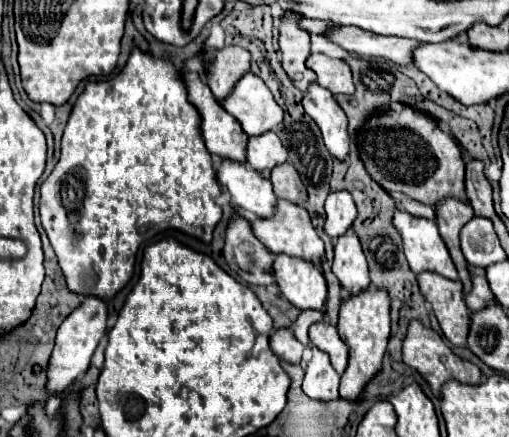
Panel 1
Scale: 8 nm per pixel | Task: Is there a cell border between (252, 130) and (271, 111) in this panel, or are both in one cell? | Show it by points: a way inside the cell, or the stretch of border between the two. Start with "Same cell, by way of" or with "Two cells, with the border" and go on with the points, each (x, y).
Same cell, by way of (258, 117)

